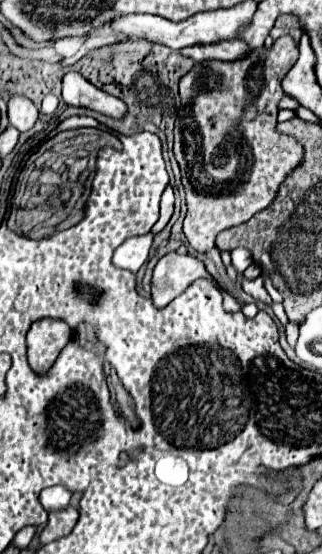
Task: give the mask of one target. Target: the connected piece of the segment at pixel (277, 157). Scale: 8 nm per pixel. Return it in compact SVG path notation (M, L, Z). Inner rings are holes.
M281 36L271 48L255 48L239 60L221 62L197 62L179 82L183 116L175 120L175 158L181 166L183 186L187 194L187 216L183 222L183 232L189 244L197 252L209 252L215 248L215 236L227 228L247 222L253 214L267 208L283 178L301 160L303 148L295 138L275 132L277 124L277 104L285 96L281 90L281 80L297 62L299 48L291 36ZM203 172L213 182L203 182Z

